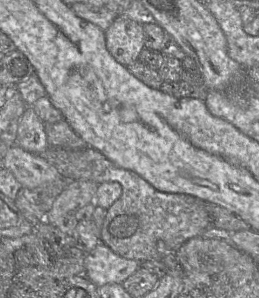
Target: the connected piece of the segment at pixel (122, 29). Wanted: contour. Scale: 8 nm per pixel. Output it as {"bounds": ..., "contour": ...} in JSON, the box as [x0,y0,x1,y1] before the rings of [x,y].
{"bounds":[105,16,144,66],"contour":[[[118,16],[105,30],[106,47],[117,62],[129,66],[138,60],[144,48],[142,24],[125,16]]]}

